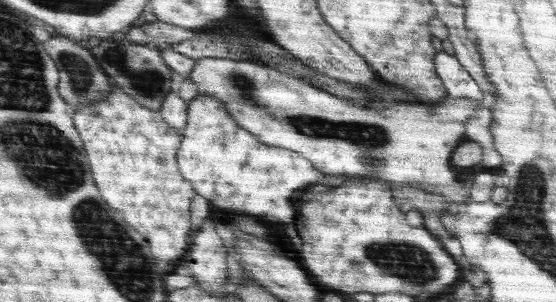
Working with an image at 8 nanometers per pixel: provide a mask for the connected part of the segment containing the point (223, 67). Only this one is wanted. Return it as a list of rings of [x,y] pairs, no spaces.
[[[226,57],[196,59],[189,78],[194,82],[198,94],[216,98],[222,106],[226,106],[230,117],[248,132],[254,132],[254,136],[258,136],[264,144],[294,150],[310,160],[314,168],[322,169],[323,173],[370,176],[376,182],[394,186],[428,187],[452,203],[463,203],[470,199],[469,189],[464,187],[463,182],[450,169],[454,150],[457,150],[463,140],[467,140],[466,124],[468,120],[476,118],[479,109],[476,102],[468,98],[446,98],[438,104],[398,102],[382,110],[372,110],[334,96],[333,93],[324,92],[301,78],[290,76],[266,64],[254,60],[235,61]]]

